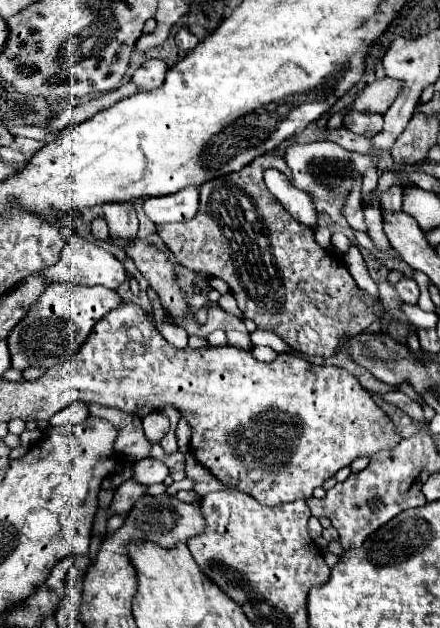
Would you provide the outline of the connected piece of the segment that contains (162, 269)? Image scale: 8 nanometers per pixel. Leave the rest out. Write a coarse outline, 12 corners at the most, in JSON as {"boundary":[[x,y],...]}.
{"boundary":[[157,234],[133,238],[125,252],[171,316],[187,304],[181,266]]}

